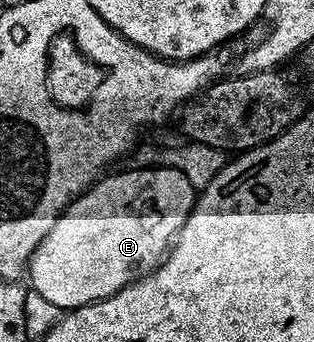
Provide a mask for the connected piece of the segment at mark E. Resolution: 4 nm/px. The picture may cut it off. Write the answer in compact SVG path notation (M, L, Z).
M128 168L128 172L115 172L96 180L83 195L72 200L67 210L56 218L53 230L41 238L29 265L29 288L38 299L53 302L61 310L74 310L116 296L125 285L150 276L162 264L195 207L197 189L176 168Z

